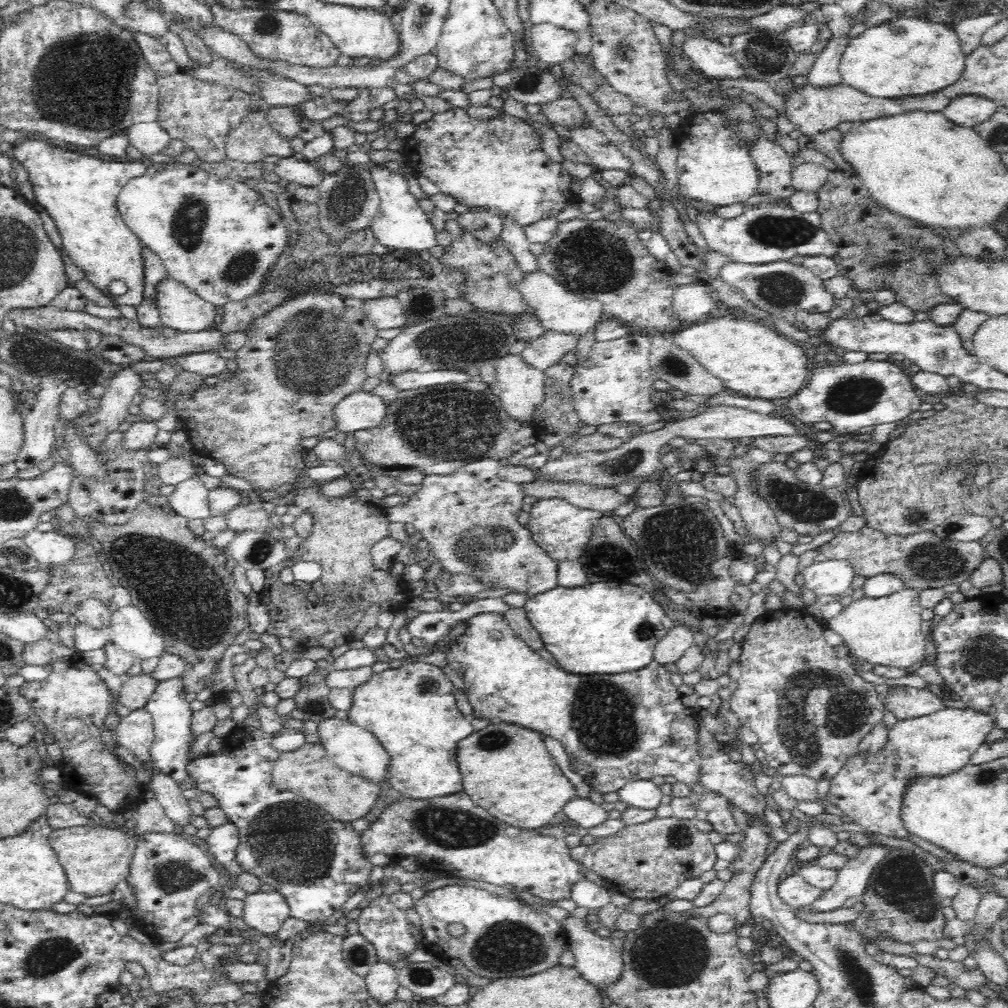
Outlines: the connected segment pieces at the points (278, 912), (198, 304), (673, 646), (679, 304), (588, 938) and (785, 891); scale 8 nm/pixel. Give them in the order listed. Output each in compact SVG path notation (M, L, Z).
M278 891L254 892L244 898L241 926L263 936L277 934L291 909L284 895Z
M164 278L157 289L156 305L162 327L177 332L202 332L219 322L221 309L205 302L171 278Z
M678 626L672 628L660 642L656 644L653 661L666 666L666 664L677 664L680 658L691 648L695 647L694 633L686 627Z
M693 282L679 288L673 295L673 308L684 326L696 324L708 318L718 306L711 296L711 288L705 282Z
M569 917L563 921L562 928L566 931L568 946L566 948L573 952L575 956L574 968L584 980L587 980L592 986L600 988L602 991L610 984L618 984L622 980L622 970L624 968L622 953L612 944L612 939L602 937L591 930L585 919Z
M796 873L779 882L778 896L792 908L812 904L824 896L825 890L808 884L802 875Z

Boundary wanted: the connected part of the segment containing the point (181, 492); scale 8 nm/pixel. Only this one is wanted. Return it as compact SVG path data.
M194 476L177 484L167 501L176 514L188 520L206 519L211 516L208 494L208 488Z

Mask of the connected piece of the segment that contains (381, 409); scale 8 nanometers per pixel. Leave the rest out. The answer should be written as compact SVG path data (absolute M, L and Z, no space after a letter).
M360 391L349 394L333 408L333 420L338 432L355 433L384 422L388 404L371 392Z

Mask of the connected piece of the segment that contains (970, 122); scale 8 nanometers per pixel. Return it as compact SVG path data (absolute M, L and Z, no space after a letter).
M960 95L953 98L943 113L948 120L960 126L973 127L990 118L998 106L996 102L986 97L976 95Z

